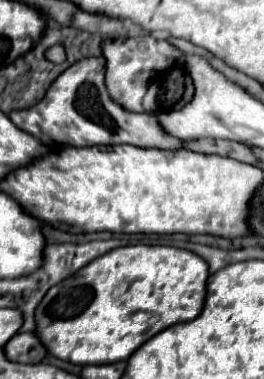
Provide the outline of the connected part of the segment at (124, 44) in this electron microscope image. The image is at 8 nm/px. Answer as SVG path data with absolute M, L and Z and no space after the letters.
M153 36L107 40L103 44L103 56L107 60L105 72L107 90L111 92L111 98L119 102L119 106L131 112L155 112L159 104L157 104L157 86L153 86L153 80L157 80L161 72L167 70L173 62L183 60L181 50L177 50L165 40L155 40Z

